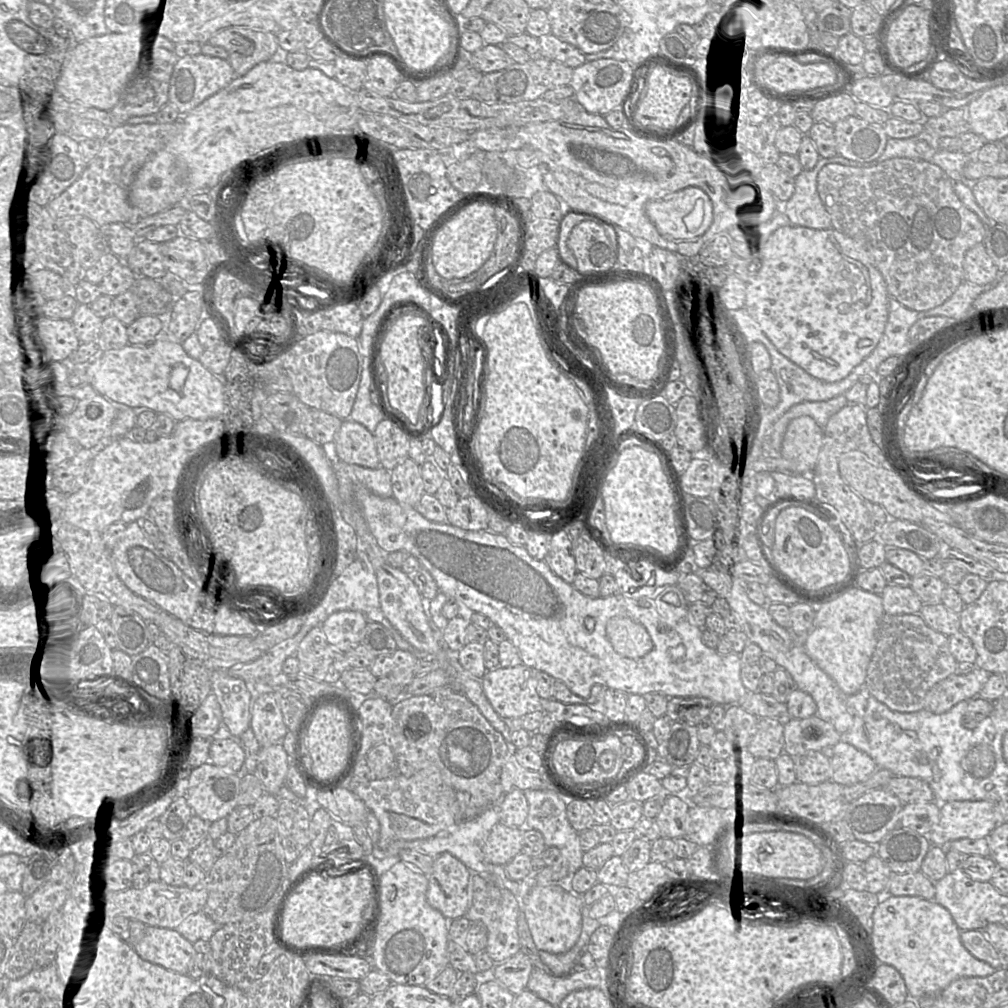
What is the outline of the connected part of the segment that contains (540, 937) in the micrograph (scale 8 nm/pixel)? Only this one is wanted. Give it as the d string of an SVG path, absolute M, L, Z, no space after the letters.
M559 885L536 886L523 901L523 914L536 947L554 954L566 953L577 943L582 932L582 910L581 895L568 892Z

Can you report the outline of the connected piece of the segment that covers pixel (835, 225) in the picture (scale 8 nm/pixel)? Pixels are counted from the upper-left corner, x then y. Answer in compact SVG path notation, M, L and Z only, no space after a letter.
M904 157L891 158L868 168L828 163L821 168L817 175L817 192L830 217L831 228L850 236L867 250L871 256L872 264L880 271L885 280L889 297L894 297L902 305L912 310L924 311L935 308L953 295L964 281L963 260L965 253L978 243L982 243L985 236L985 224L959 199L954 190L954 181L939 166L927 161Z

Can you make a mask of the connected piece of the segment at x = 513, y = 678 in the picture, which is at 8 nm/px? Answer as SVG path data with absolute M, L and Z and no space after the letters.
M520 664L514 667L497 667L488 670L486 674L481 678L483 692L495 710L495 712L504 720L509 719L521 719L526 714L540 711L543 709L543 701L549 699L541 699L537 694L537 681L536 671L540 671L524 664Z

